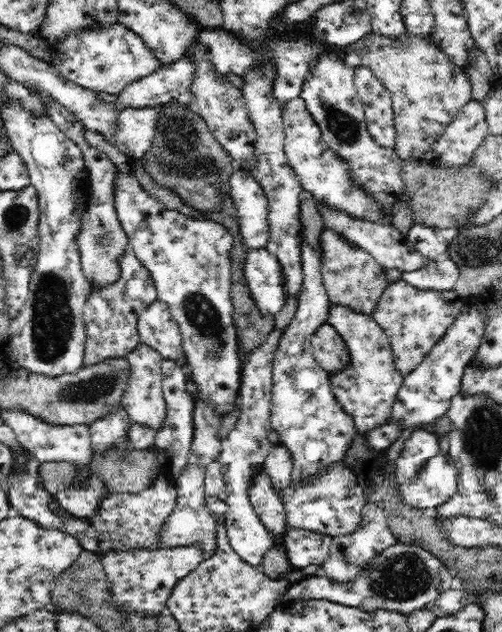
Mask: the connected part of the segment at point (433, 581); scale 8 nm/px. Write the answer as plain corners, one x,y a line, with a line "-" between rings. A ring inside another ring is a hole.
396,543
385,548
381,555
375,555
366,567
347,583
337,583
324,574
305,575
301,581
291,580
291,585
284,593
283,603
326,599
333,603
358,607
366,612
387,610
407,615
435,602
439,594
451,589
453,581
451,570
445,561
434,556
426,547
411,543

